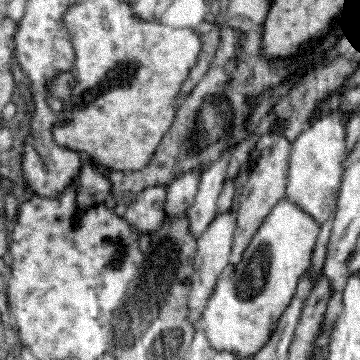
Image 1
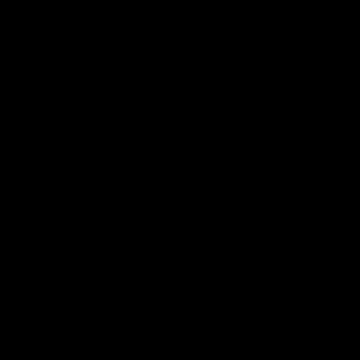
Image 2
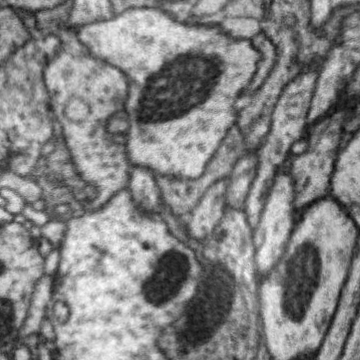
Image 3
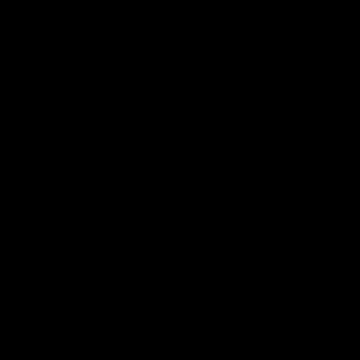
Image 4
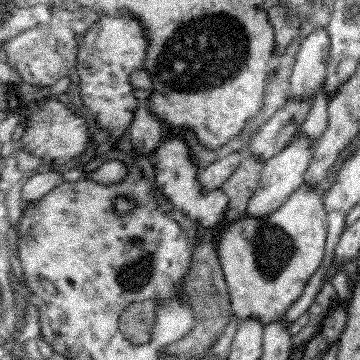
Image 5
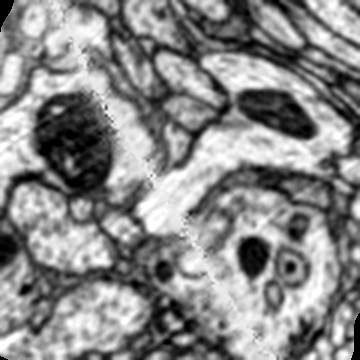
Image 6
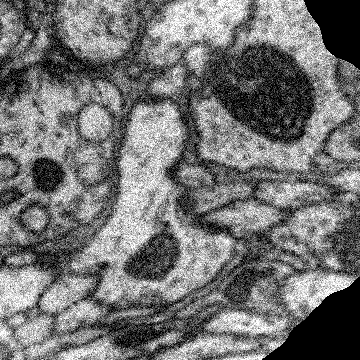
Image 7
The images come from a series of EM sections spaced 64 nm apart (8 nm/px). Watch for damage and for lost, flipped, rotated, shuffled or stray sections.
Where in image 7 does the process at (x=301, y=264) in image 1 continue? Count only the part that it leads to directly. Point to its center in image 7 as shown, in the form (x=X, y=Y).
(x=153, y=250)

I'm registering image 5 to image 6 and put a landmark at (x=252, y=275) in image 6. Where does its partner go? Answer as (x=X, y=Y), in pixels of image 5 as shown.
(x=116, y=281)

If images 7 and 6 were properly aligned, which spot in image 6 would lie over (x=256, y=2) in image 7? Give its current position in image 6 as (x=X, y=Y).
(x=13, y=177)

